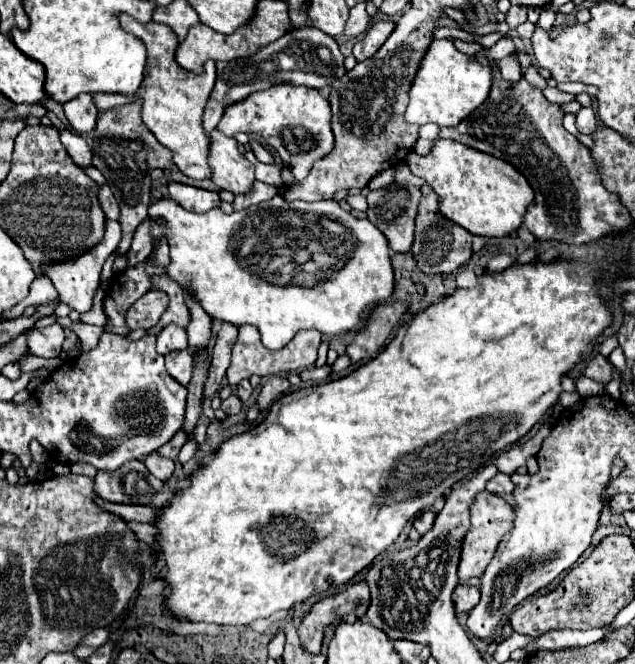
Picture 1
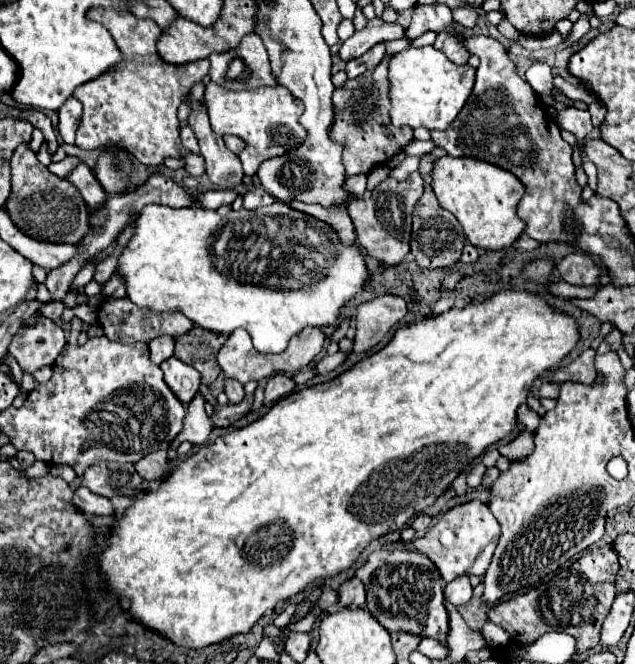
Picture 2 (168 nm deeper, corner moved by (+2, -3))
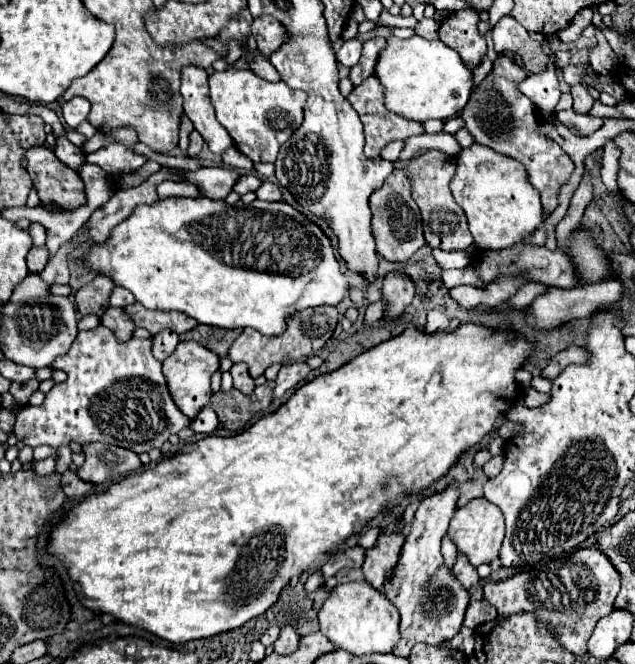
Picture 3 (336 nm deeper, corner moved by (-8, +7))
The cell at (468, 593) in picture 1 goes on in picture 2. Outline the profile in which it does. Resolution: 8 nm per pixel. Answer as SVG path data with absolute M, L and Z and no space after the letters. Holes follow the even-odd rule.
M461 576L461 578L457 578L445 586L445 598L455 608L467 604L471 600L471 592L473 592L473 588L469 584L469 576Z

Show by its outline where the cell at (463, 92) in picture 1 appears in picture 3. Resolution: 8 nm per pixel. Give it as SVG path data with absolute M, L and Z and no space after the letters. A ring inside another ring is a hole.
M411 36L409 40L387 38L387 46L379 52L375 76L385 92L385 106L409 120L449 120L467 104L473 86L473 72L465 68L461 56L447 48L441 40L425 40Z

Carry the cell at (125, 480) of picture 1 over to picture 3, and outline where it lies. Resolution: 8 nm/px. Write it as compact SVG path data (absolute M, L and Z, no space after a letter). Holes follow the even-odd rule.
M89 442L83 444L83 452L85 452L85 462L83 466L79 466L77 476L91 484L121 480L141 470L143 466L135 452L113 444Z

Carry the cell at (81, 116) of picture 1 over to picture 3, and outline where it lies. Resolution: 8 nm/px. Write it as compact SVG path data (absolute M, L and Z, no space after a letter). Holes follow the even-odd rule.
M73 98L69 102L63 104L63 118L65 118L65 124L67 128L77 128L81 122L87 120L87 114L89 114L89 102L85 98Z

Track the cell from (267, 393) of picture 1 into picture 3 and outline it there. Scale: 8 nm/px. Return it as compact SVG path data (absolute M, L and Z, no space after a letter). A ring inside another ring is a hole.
M291 362L291 364L285 364L281 370L279 370L279 376L277 376L277 386L275 386L275 396L281 398L285 396L289 390L293 390L301 380L307 378L307 374L311 372L311 368L305 364L305 362Z

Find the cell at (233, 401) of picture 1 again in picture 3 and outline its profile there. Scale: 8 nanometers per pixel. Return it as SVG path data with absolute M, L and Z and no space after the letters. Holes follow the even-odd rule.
M265 384L265 386L257 386L253 390L253 394L245 396L239 390L231 388L229 392L213 392L211 396L211 408L215 410L219 422L223 424L223 428L233 430L233 432L241 432L249 420L257 414L269 408L271 398L273 398L273 384Z

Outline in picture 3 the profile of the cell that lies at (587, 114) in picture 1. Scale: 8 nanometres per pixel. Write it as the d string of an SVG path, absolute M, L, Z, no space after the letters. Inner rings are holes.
M575 84L571 86L571 96L573 96L573 110L579 114L587 114L593 106L593 98L587 90L585 84Z

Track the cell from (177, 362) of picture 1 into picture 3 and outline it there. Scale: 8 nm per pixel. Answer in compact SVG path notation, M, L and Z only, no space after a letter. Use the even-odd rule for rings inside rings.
M181 342L177 350L163 360L163 376L167 380L167 388L171 392L171 398L175 400L175 406L193 420L201 408L209 406L211 400L211 374L219 370L219 356L205 346L197 342Z

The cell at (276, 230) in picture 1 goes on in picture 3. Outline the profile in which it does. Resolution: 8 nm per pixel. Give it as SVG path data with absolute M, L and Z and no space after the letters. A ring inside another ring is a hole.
M201 196L201 198L163 198L151 206L135 206L133 214L127 220L123 220L121 224L117 224L105 242L93 244L89 248L89 252L85 252L81 256L81 262L87 270L93 270L95 274L109 276L115 286L129 290L135 296L135 300L139 304L143 304L145 308L177 310L177 312L183 312L183 314L195 318L199 324L217 326L217 328L247 328L247 326L251 326L257 332L261 332L263 336L277 336L279 332L283 332L283 328L287 326L285 318L299 312L299 310L305 310L311 306L323 306L323 304L337 306L347 296L347 280L339 268L339 260L335 258L335 250L333 250L331 240L319 230L317 224L311 224L301 212L297 212L287 202L255 200L249 206L243 202L229 206L225 200L213 200L213 198Z

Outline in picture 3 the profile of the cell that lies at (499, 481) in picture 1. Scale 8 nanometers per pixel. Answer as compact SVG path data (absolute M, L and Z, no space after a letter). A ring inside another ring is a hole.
M493 456L485 466L483 466L483 472L487 474L487 478L495 478L503 468L503 456Z

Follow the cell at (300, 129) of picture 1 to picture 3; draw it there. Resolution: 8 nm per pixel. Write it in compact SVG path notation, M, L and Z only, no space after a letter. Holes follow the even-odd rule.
M227 68L209 76L211 104L215 118L229 132L235 148L253 162L275 162L281 144L303 122L303 104L307 92L291 90L285 82L267 82L251 70Z

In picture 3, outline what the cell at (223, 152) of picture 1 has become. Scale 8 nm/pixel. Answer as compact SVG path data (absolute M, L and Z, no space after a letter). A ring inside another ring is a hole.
M191 64L181 70L181 96L187 118L203 136L209 150L215 154L223 154L227 148L231 148L231 138L227 136L227 130L215 120L215 110L211 108L209 100L207 72L203 68Z

